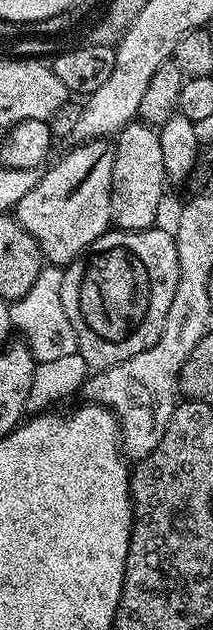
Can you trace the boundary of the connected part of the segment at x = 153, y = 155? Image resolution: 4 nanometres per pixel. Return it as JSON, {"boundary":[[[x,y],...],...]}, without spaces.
{"boundary":[[[138,120],[120,130],[113,142],[113,184],[111,185],[111,220],[121,230],[150,230],[156,225],[159,205],[163,202],[163,185],[169,179],[161,157],[158,129]]]}

